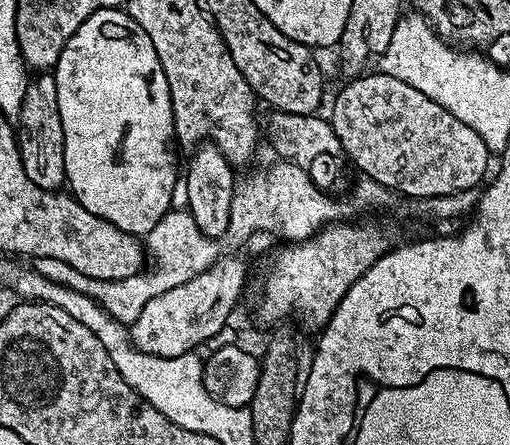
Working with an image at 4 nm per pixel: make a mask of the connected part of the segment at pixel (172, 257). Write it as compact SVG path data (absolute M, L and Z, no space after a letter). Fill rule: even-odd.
M172 208L159 220L157 227L153 227L153 231L146 233L145 249L149 254L150 264L151 261L155 264L155 273L140 271L129 279L98 281L92 277L81 275L73 267L69 267L69 263L65 263L61 259L32 257L29 265L35 272L45 275L45 279L81 291L81 295L89 295L93 300L99 302L104 313L129 327L137 319L141 307L145 307L145 303L149 303L149 299L153 299L153 295L161 295L165 291L173 291L173 287L181 287L181 283L189 283L189 279L201 275L201 271L205 271L216 261L216 242L203 234L200 229L188 228L188 217L186 208ZM185 227L188 228L188 233L183 230Z

